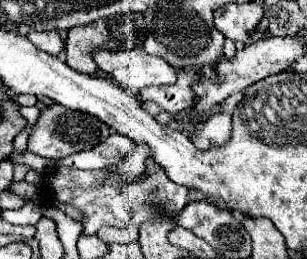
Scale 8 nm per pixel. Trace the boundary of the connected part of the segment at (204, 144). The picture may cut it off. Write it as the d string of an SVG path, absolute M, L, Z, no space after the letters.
M214 113L208 121L198 125L196 137L192 143L200 151L208 151L212 147L220 147L232 135L232 117L228 113Z

